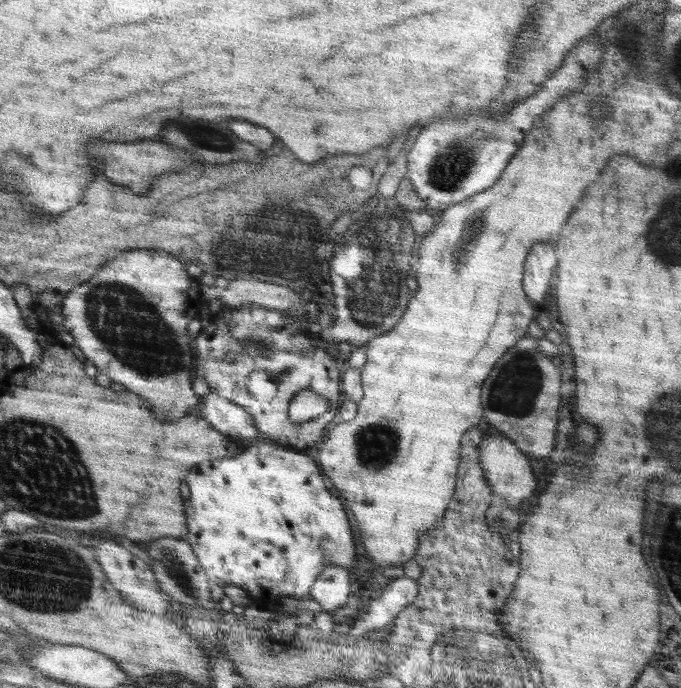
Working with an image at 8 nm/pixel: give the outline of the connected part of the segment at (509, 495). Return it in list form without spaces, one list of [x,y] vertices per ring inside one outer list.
[[[488,428],[490,431],[490,442],[482,446],[482,462],[486,462],[486,474],[490,474],[490,482],[494,482],[494,494],[510,505],[520,516],[525,516],[527,512],[519,508],[522,505],[522,498],[528,498],[536,490],[536,478],[532,474],[528,458],[520,452],[520,448],[495,428]]]

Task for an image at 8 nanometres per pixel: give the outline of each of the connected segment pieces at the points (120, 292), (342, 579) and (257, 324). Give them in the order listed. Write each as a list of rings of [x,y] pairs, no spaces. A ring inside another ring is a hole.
[[[132,250],[125,251],[120,257],[114,258],[102,265],[94,274],[94,278],[90,278],[90,282],[84,285],[78,285],[76,289],[66,294],[64,300],[64,328],[75,338],[74,344],[82,350],[86,360],[92,362],[97,368],[97,372],[106,374],[112,382],[118,382],[126,386],[130,392],[142,394],[142,398],[146,398],[150,402],[150,406],[154,406],[154,414],[158,414],[158,418],[162,418],[162,422],[166,420],[178,420],[182,416],[186,416],[188,412],[192,414],[196,406],[198,406],[198,396],[192,392],[192,382],[190,382],[190,372],[192,372],[192,348],[190,348],[190,336],[188,336],[188,322],[198,318],[200,310],[205,306],[206,300],[202,296],[201,284],[196,284],[191,276],[186,274],[184,266],[180,264],[181,260],[174,258],[169,252],[163,250]],[[166,374],[180,374],[176,378],[150,378],[150,376],[166,376]]]
[[[328,565],[324,572],[318,576],[312,586],[313,592],[310,594],[311,600],[315,600],[326,612],[344,608],[348,603],[349,594],[352,592],[352,578],[343,566]]]
[[[247,303],[243,306],[226,306],[226,311],[214,314],[211,325],[202,328],[200,334],[195,338],[195,353],[198,354],[196,378],[206,380],[209,388],[216,394],[245,408],[255,420],[260,435],[270,438],[272,443],[275,442],[278,446],[294,449],[311,449],[319,444],[326,436],[328,428],[337,420],[336,414],[340,412],[340,406],[343,403],[340,370],[334,357],[312,342],[312,338],[306,334],[308,330],[300,330],[298,326],[290,326],[290,320],[306,322],[306,318],[308,318],[306,308],[292,308],[280,312]],[[299,390],[313,390],[324,395],[329,400],[326,413],[302,424],[290,421],[288,419],[288,406],[294,394]]]

